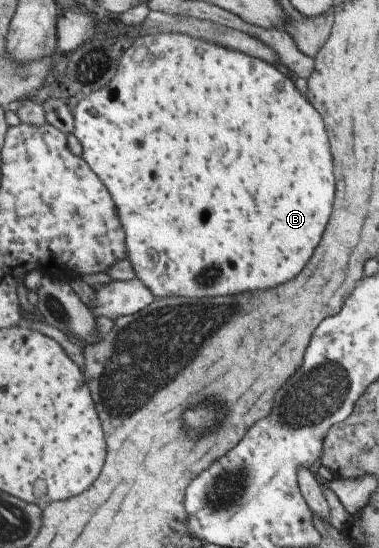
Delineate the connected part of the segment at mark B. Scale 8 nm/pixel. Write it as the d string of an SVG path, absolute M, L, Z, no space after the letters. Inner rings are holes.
M179 32L137 36L133 45L123 53L117 73L113 73L109 86L87 94L73 108L73 135L83 147L82 158L111 193L125 232L127 260L131 263L137 279L150 289L155 298L216 298L255 289L265 291L283 285L295 279L307 265L315 247L321 241L321 233L331 215L335 177L321 115L307 103L295 83L275 65L242 51L227 48L229 47Z

